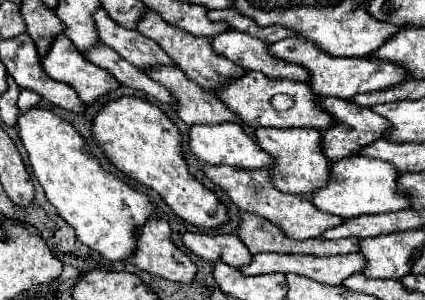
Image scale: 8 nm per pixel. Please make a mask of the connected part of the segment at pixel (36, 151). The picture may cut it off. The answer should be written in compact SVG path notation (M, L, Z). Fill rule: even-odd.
M31 108L19 114L17 136L29 154L29 164L47 200L75 230L77 238L107 260L129 258L135 250L137 232L151 218L149 196L105 172L95 156L85 150L79 132L51 110Z

